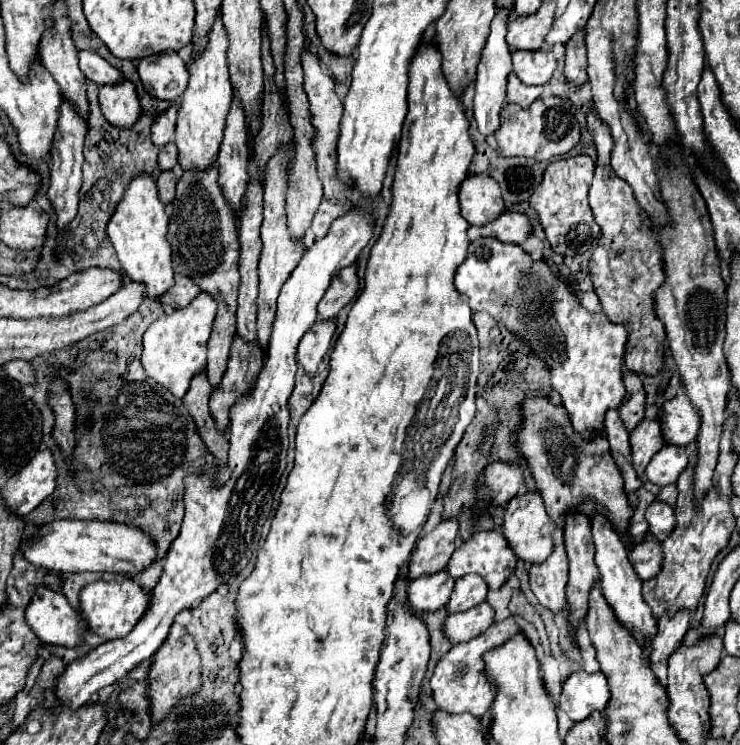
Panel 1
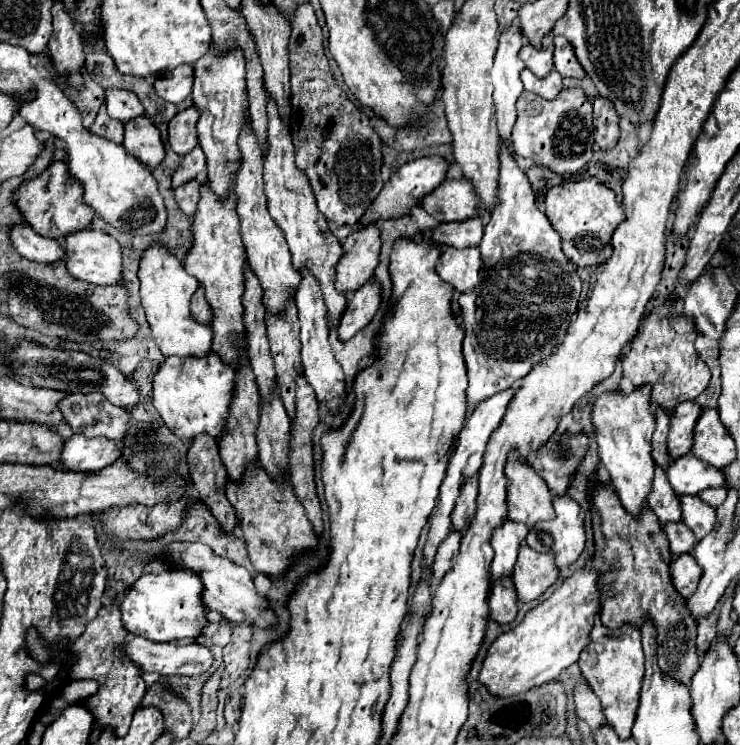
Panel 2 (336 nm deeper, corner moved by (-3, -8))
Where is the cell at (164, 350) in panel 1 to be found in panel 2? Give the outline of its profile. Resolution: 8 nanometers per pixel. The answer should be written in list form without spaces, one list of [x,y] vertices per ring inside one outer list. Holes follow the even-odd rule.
[[[214,350],[204,358],[166,358],[152,382],[152,400],[154,408],[160,412],[164,424],[182,440],[190,440],[196,434],[210,434],[220,438],[224,430],[224,418],[228,414],[228,402],[232,400],[234,390],[234,370],[228,366]]]

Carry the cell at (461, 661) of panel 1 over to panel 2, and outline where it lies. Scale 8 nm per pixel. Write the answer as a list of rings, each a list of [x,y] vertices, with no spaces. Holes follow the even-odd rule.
[[[584,568],[582,572],[576,572],[564,580],[550,598],[532,608],[516,628],[500,634],[490,644],[478,674],[478,682],[486,686],[488,694],[500,698],[524,694],[536,686],[556,680],[566,666],[578,660],[580,652],[588,644],[588,632],[594,616],[600,612],[596,582],[598,574],[594,570]]]

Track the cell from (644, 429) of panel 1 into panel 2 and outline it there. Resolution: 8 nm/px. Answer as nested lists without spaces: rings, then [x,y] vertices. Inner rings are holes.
[[[680,402],[670,416],[670,432],[668,432],[668,454],[670,458],[680,458],[690,452],[692,444],[692,426],[700,414],[700,406],[696,402]]]

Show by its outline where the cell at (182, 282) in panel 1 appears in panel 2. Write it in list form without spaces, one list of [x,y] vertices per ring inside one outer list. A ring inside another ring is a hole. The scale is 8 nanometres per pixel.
[[[198,286],[198,290],[194,292],[190,308],[192,308],[192,316],[194,316],[196,322],[200,322],[200,324],[210,324],[212,322],[212,308],[204,298],[204,288],[202,286]]]

